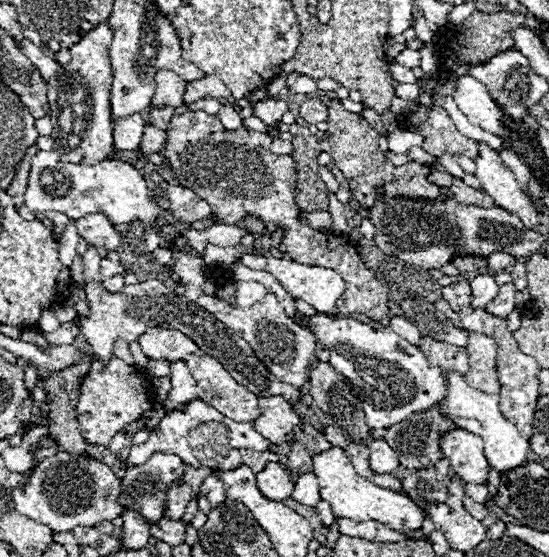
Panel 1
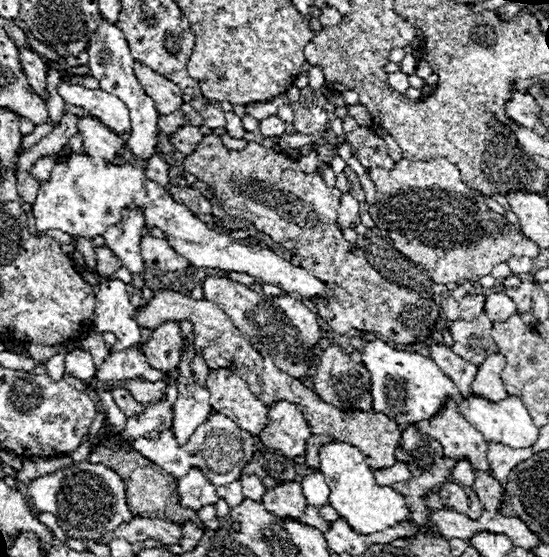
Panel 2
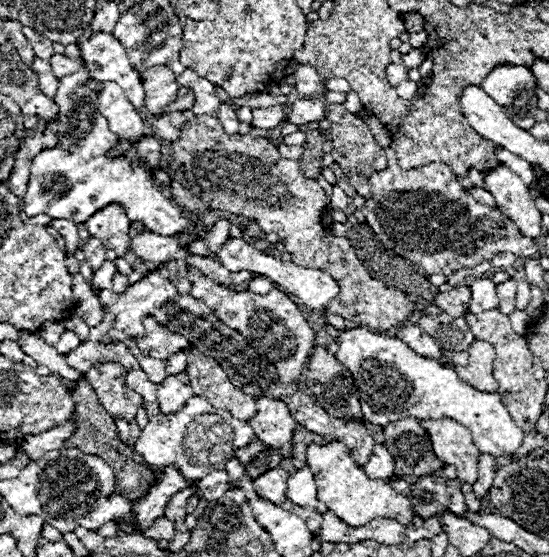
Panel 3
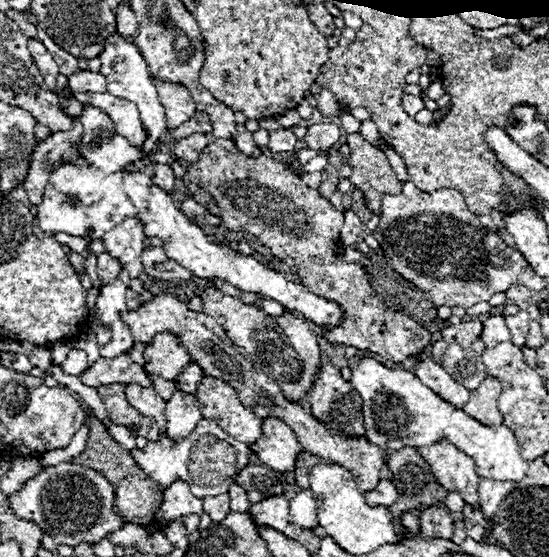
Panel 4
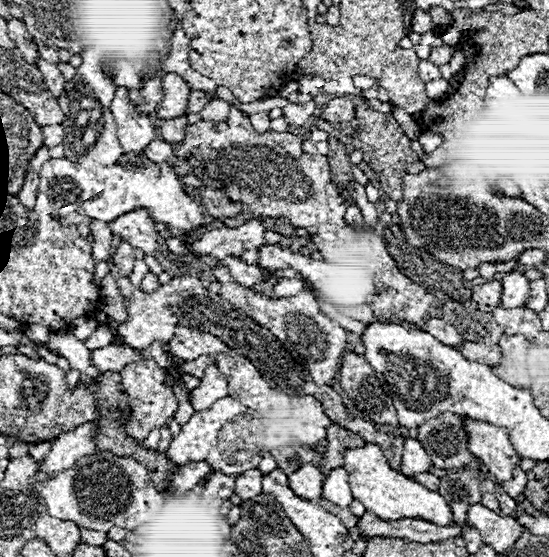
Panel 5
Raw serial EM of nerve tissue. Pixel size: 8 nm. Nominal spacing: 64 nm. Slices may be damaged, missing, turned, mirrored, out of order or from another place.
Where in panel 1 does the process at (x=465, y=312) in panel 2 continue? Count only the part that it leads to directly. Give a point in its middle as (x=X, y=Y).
(x=459, y=295)

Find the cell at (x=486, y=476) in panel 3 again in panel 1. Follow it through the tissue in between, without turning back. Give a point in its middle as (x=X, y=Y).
(x=479, y=494)

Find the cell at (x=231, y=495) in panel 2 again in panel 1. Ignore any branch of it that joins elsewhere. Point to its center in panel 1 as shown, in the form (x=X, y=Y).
(x=212, y=488)

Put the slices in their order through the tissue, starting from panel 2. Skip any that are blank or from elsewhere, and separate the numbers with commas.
2, 4, 3, 5, 1

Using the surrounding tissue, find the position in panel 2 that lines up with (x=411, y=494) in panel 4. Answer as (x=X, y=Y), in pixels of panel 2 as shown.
(x=423, y=470)

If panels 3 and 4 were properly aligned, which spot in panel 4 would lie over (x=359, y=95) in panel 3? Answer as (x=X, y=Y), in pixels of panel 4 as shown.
(x=378, y=122)

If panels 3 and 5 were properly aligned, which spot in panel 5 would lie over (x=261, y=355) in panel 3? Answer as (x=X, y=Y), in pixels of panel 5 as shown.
(x=293, y=354)

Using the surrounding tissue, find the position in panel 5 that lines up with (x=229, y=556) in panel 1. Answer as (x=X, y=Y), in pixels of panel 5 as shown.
(x=263, y=555)

